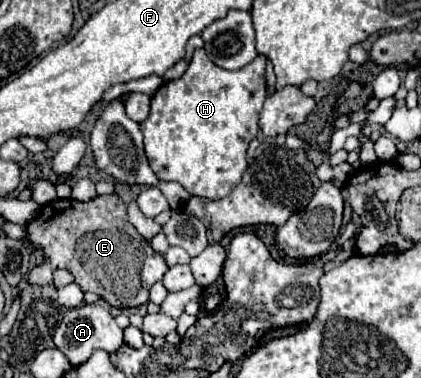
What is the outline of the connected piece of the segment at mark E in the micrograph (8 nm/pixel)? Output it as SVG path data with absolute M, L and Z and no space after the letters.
M100 195L88 203L80 203L74 199L56 199L46 203L38 217L34 217L26 225L26 241L34 249L42 249L44 253L44 263L34 267L28 275L30 283L36 285L50 285L52 283L52 273L56 269L66 269L74 275L74 281L82 287L82 291L92 291L100 295L104 301L108 301L112 307L126 309L126 307L138 307L148 303L148 291L150 287L164 277L168 271L168 265L162 255L158 255L148 241L144 241L136 229L128 223L126 217L126 205L118 195Z

